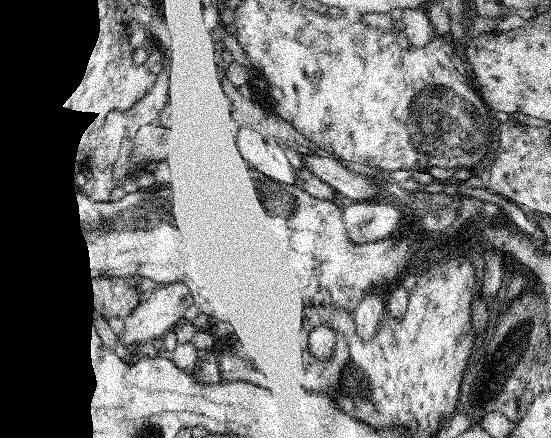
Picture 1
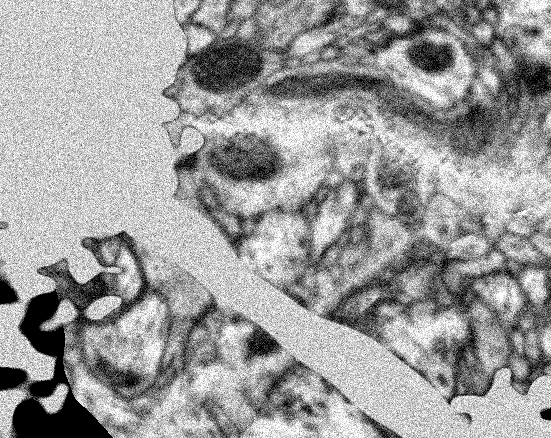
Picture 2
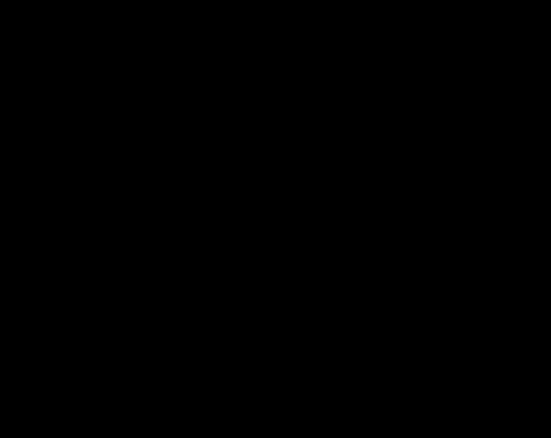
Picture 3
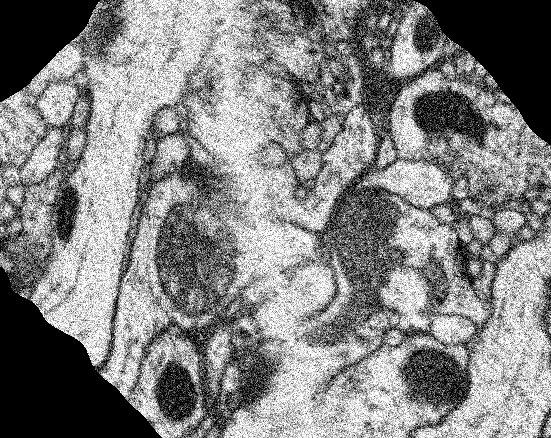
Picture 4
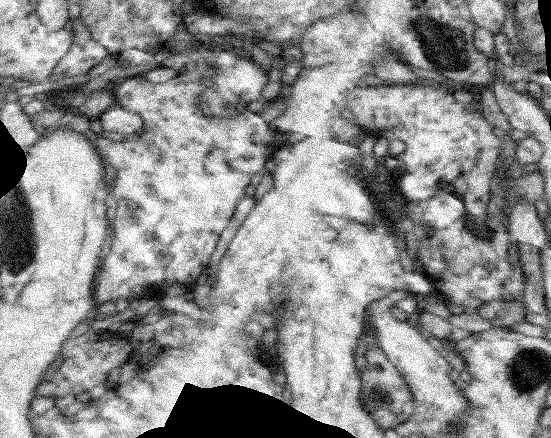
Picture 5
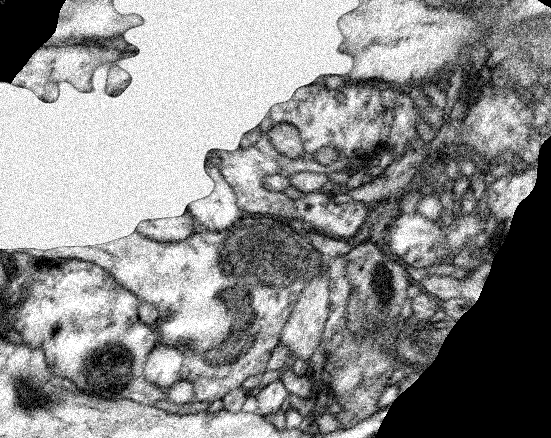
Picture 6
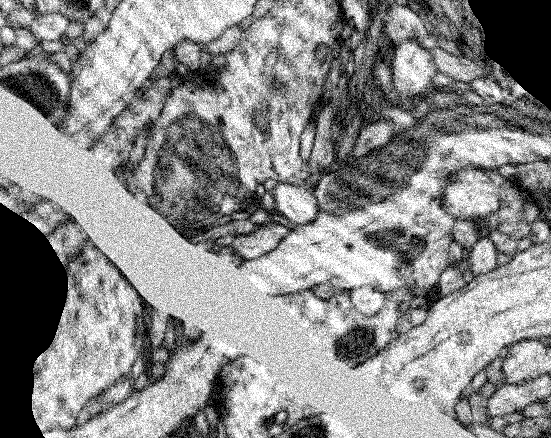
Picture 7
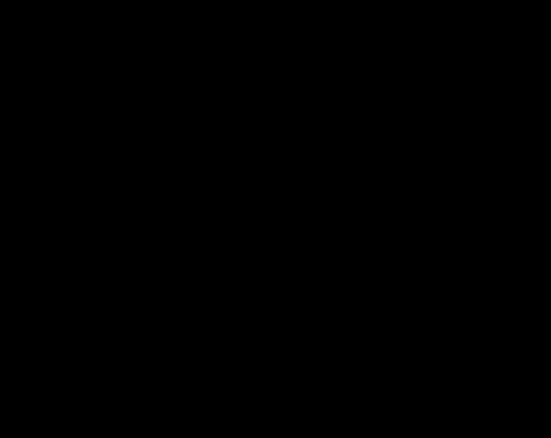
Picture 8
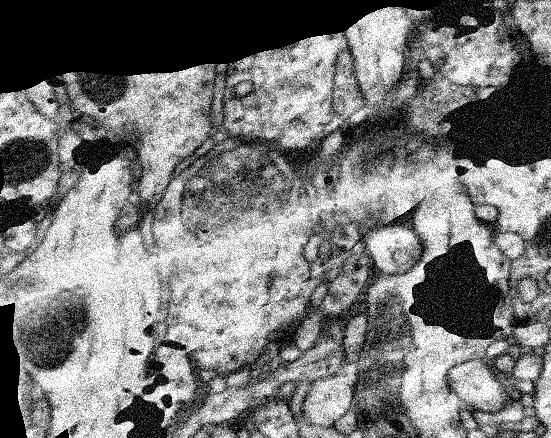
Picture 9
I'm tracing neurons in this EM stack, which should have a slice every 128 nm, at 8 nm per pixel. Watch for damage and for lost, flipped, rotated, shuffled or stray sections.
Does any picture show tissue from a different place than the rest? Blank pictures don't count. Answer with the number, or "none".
2

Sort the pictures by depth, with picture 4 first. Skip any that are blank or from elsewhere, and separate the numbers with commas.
4, 6, 7, 9, 1, 5

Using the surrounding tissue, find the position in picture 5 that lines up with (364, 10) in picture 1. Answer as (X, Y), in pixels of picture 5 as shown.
(111, 177)

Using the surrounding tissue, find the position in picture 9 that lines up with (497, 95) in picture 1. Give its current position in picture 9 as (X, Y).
(190, 150)

